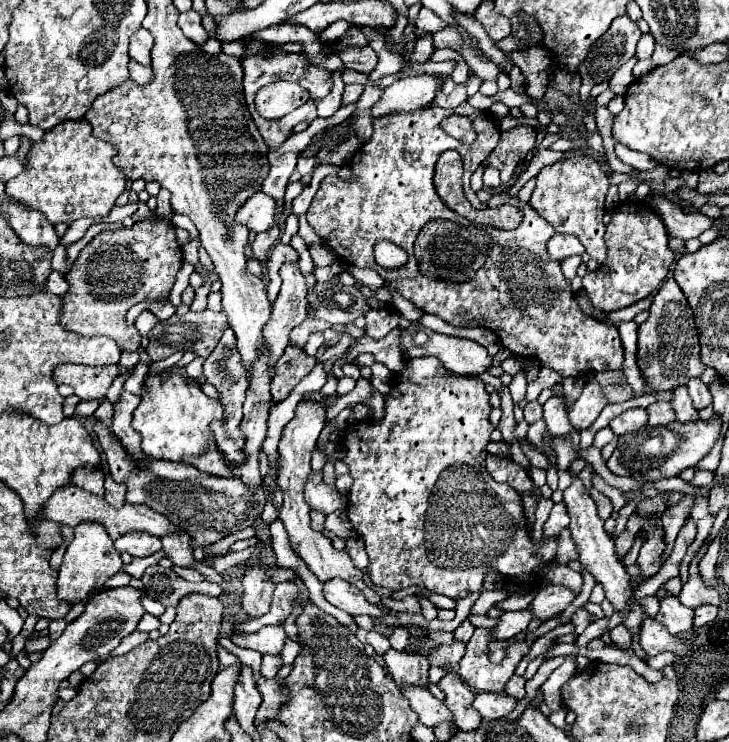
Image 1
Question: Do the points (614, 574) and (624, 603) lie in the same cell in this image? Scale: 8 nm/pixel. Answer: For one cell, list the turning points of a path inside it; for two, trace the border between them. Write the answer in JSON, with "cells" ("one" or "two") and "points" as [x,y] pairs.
{"cells":"one","points":[[621,586]]}

